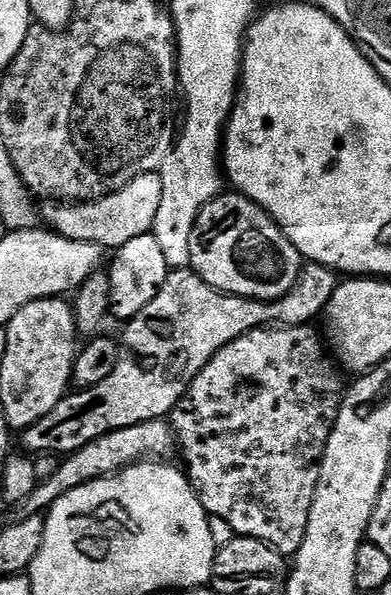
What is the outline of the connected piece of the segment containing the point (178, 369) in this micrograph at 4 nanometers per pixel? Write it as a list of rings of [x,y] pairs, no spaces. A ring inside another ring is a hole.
[[[307,262],[303,270],[299,273],[299,279],[294,288],[283,298],[278,298],[276,302],[258,302],[256,298],[242,298],[232,294],[222,294],[219,290],[214,290],[201,276],[194,270],[171,270],[167,275],[165,284],[161,284],[161,292],[137,312],[126,323],[121,337],[119,348],[119,359],[117,368],[106,380],[101,380],[88,390],[76,389],[68,393],[66,398],[61,399],[57,408],[49,412],[37,424],[33,424],[29,429],[22,431],[22,449],[28,455],[38,456],[40,454],[54,454],[56,456],[66,456],[85,448],[93,440],[105,436],[114,430],[129,428],[133,424],[145,424],[146,422],[158,422],[166,419],[171,413],[171,409],[177,405],[187,394],[188,388],[193,384],[193,380],[225,348],[225,344],[233,344],[241,336],[245,336],[254,330],[265,330],[276,326],[310,326],[316,320],[315,317],[322,315],[326,311],[329,300],[333,292],[338,288],[341,278],[336,271],[330,270],[328,266],[322,266],[316,262]]]

